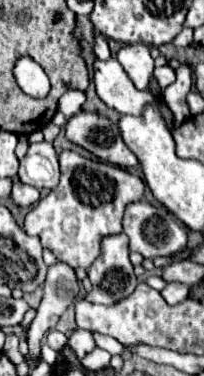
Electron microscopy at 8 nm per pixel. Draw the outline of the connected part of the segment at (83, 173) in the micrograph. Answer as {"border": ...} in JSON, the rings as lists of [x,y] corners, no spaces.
{"border":[[[75,151],[59,153],[59,165],[61,181],[27,213],[25,233],[39,237],[43,247],[51,249],[57,259],[69,263],[73,269],[89,271],[91,263],[101,253],[101,239],[123,231],[123,209],[125,205],[143,199],[145,185],[139,177],[121,167],[85,159]]]}

